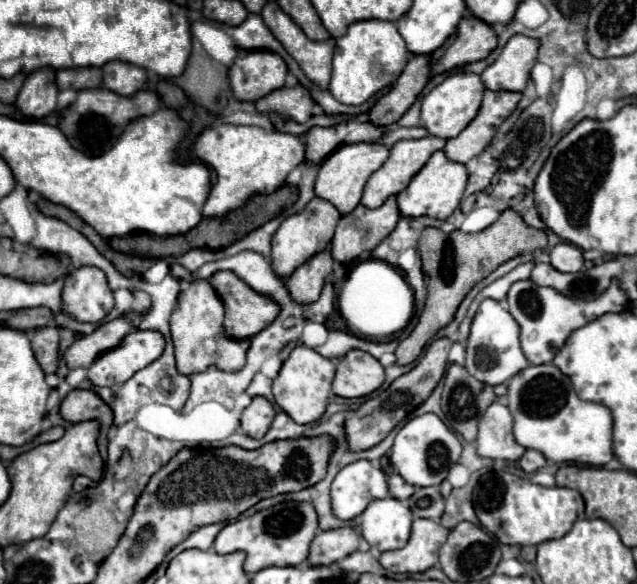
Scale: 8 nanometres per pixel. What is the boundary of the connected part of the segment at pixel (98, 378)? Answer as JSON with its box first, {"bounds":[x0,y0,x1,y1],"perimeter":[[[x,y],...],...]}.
{"bounds":[88,329,164,387],"perimeter":[[[134,329],[118,347],[106,351],[90,367],[88,379],[98,387],[112,387],[128,381],[136,371],[156,361],[164,351],[164,335],[158,331]]]}

